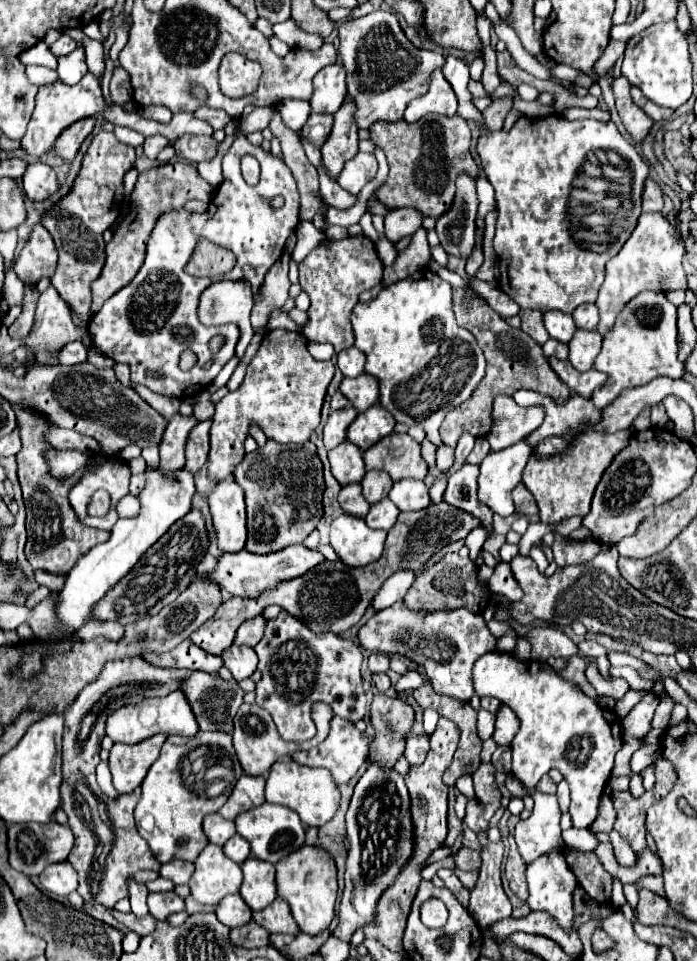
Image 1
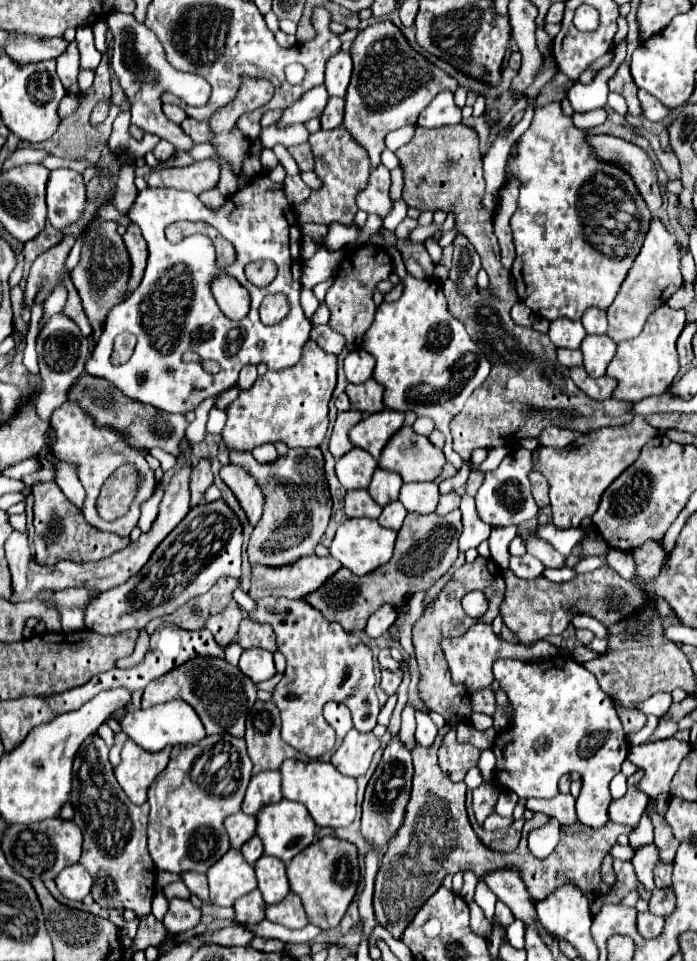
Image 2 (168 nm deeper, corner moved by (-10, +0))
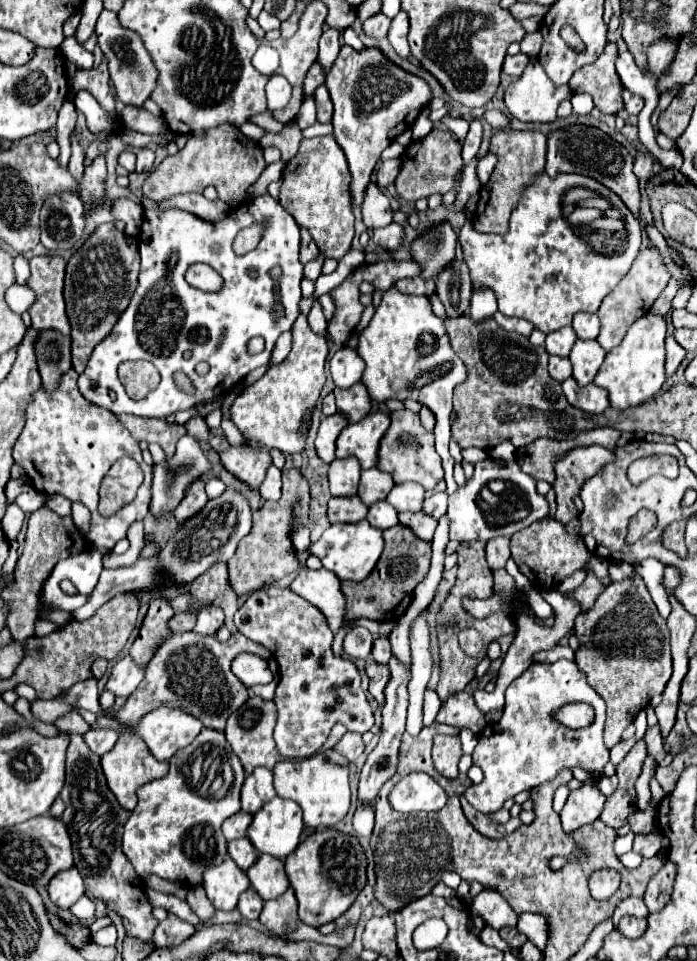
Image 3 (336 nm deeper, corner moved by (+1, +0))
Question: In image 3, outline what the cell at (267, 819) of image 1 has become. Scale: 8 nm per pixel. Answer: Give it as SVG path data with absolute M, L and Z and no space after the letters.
M276 796L254 814L248 828L248 838L254 842L258 852L284 860L296 850L302 828L300 806L292 800L282 800Z

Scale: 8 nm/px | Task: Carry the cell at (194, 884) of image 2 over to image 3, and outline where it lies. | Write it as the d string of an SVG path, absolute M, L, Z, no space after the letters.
M202 886L190 888L186 902L190 904L190 908L194 910L194 914L196 914L202 922L206 922L206 920L210 920L210 918L214 916L214 906L212 906L210 900L206 898L206 892L204 892Z

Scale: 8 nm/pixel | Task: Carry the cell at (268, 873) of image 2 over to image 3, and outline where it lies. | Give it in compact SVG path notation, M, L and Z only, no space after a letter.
M262 854L246 874L252 888L262 896L262 900L278 898L290 888L290 880L284 872L284 860L272 858L268 854Z

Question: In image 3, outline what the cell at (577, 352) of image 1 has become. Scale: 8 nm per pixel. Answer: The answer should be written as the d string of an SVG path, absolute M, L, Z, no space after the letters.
M576 340L568 358L574 366L574 378L580 386L586 386L594 380L596 372L600 370L600 366L604 362L604 356L606 356L606 352L602 350L602 346L596 340L592 340L592 342Z

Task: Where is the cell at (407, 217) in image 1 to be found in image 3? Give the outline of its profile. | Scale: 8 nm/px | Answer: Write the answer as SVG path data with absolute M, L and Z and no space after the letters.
M392 222L384 228L376 228L372 232L372 242L382 248L382 250L398 250L400 248L400 242L402 242L402 236L404 236L404 230L400 224Z

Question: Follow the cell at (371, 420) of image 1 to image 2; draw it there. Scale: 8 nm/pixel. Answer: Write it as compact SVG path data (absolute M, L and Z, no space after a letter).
M383 408L381 412L369 414L357 426L353 426L349 438L355 446L367 450L377 460L387 440L403 426L403 420L405 420L403 412Z

